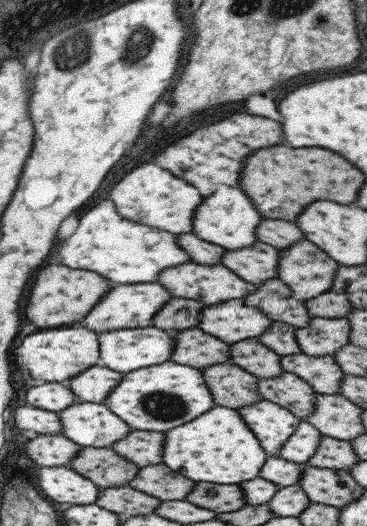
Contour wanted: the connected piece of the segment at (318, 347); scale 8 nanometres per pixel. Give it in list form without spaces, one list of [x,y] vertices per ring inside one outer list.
[[[311,316],[306,327],[295,328],[295,338],[303,354],[332,356],[349,343],[349,321]]]

